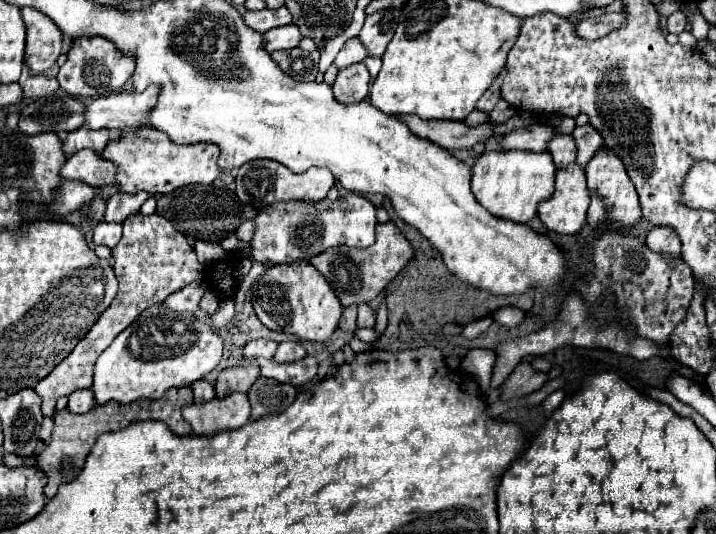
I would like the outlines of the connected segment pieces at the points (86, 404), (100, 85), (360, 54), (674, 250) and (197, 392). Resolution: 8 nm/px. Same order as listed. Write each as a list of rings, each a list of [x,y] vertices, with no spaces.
[[[77,390],[69,396],[69,410],[75,414],[85,414],[95,406],[91,390]]]
[[[81,36],[81,40],[73,40],[67,52],[67,62],[59,68],[57,80],[67,94],[97,98],[121,90],[131,78],[133,68],[133,56],[125,56],[125,52],[121,52],[111,40],[99,36]]]
[[[349,38],[345,42],[345,46],[341,48],[341,52],[337,54],[335,64],[337,64],[337,68],[345,68],[345,66],[351,66],[355,62],[363,62],[367,56],[369,56],[369,50],[361,44],[361,40]]]
[[[653,226],[645,238],[647,246],[655,252],[661,254],[671,254],[671,256],[679,256],[681,252],[681,244],[679,244],[679,236],[671,230],[671,228],[657,228]]]
[[[197,380],[191,384],[191,388],[193,388],[193,398],[197,404],[209,402],[215,398],[215,388],[207,380]]]

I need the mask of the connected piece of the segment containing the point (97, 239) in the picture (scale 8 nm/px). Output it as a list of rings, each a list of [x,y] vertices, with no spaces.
[[[101,222],[99,226],[93,228],[93,242],[95,244],[103,244],[107,248],[113,248],[113,246],[117,246],[119,240],[121,240],[121,224]]]

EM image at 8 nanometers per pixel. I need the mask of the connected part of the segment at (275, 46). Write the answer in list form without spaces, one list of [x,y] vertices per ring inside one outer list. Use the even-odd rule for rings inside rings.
[[[297,24],[279,26],[279,28],[273,28],[273,30],[265,32],[265,50],[267,52],[275,52],[275,50],[297,48],[301,38],[303,38],[303,34],[299,32]]]

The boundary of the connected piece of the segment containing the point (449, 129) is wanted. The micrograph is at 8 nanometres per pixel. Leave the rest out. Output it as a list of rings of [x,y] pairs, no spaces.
[[[397,116],[415,136],[429,140],[441,148],[471,148],[477,142],[487,142],[493,136],[493,124],[485,122],[477,128],[467,128],[463,122],[451,120],[421,120],[419,116]]]

